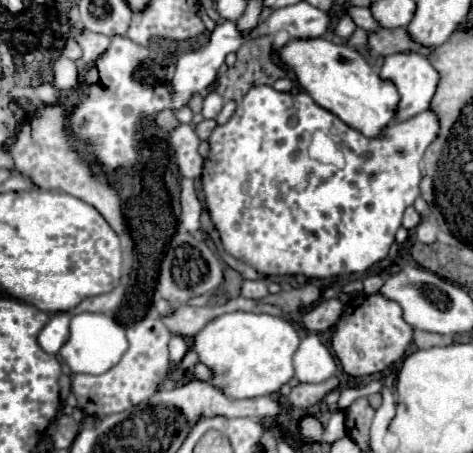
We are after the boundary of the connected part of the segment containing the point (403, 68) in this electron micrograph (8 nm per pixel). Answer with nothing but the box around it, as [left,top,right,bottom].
[380,51,440,121]

